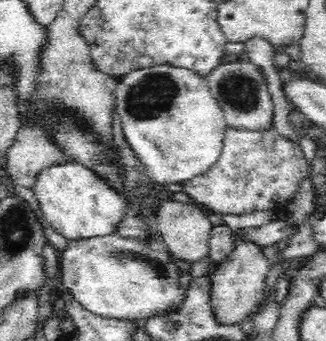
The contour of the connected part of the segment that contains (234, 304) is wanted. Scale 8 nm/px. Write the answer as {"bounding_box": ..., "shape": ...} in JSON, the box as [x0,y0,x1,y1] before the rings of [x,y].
{"bounding_box":[210,238,271,324],"shape":[[[237,238],[235,249],[225,261],[214,266],[210,276],[210,303],[219,324],[241,324],[243,320],[255,319],[259,315],[260,305],[265,301],[265,281],[271,267],[261,245],[250,243],[245,238]]]}

